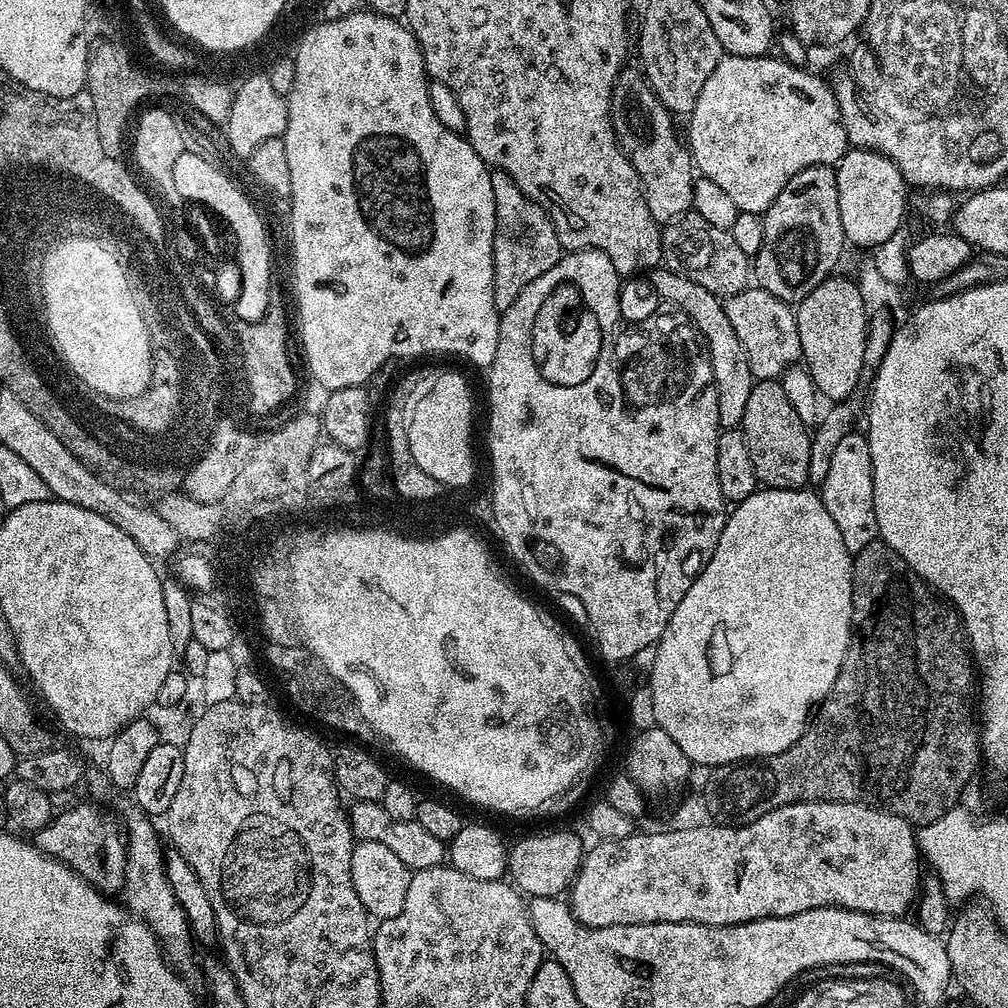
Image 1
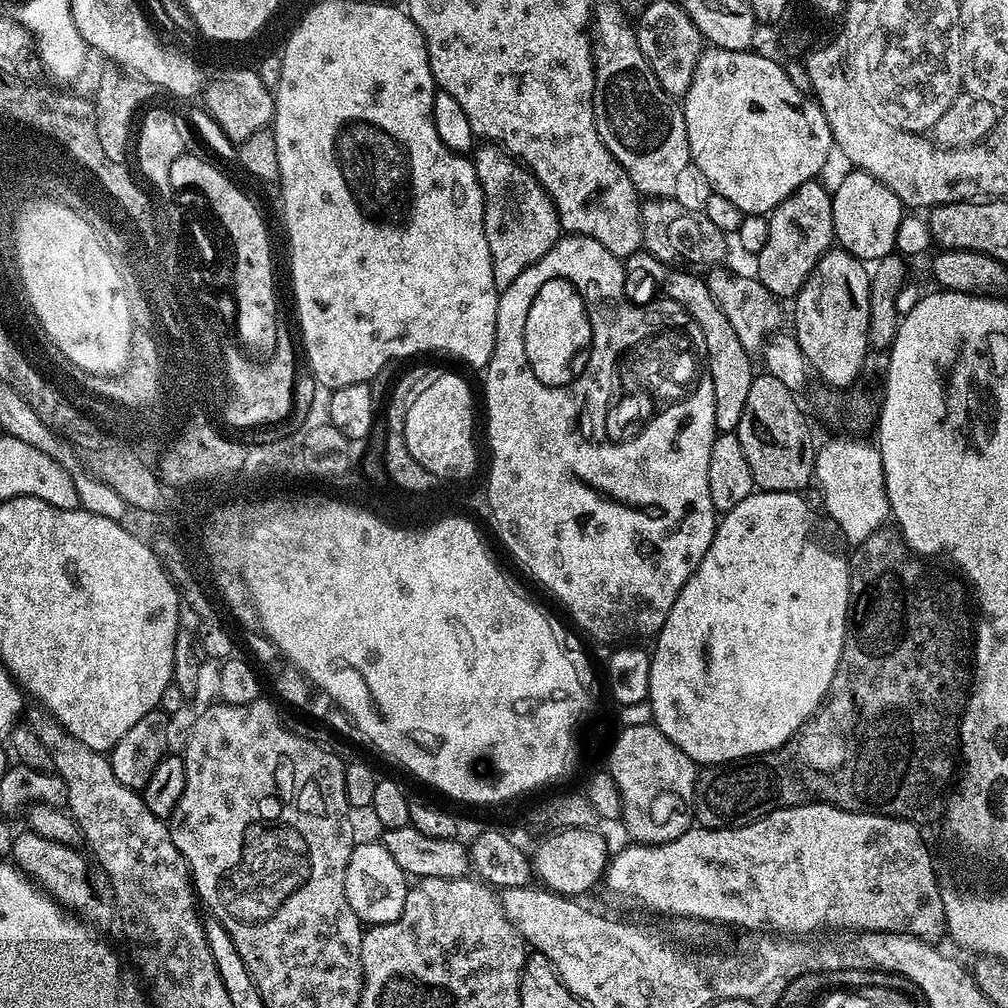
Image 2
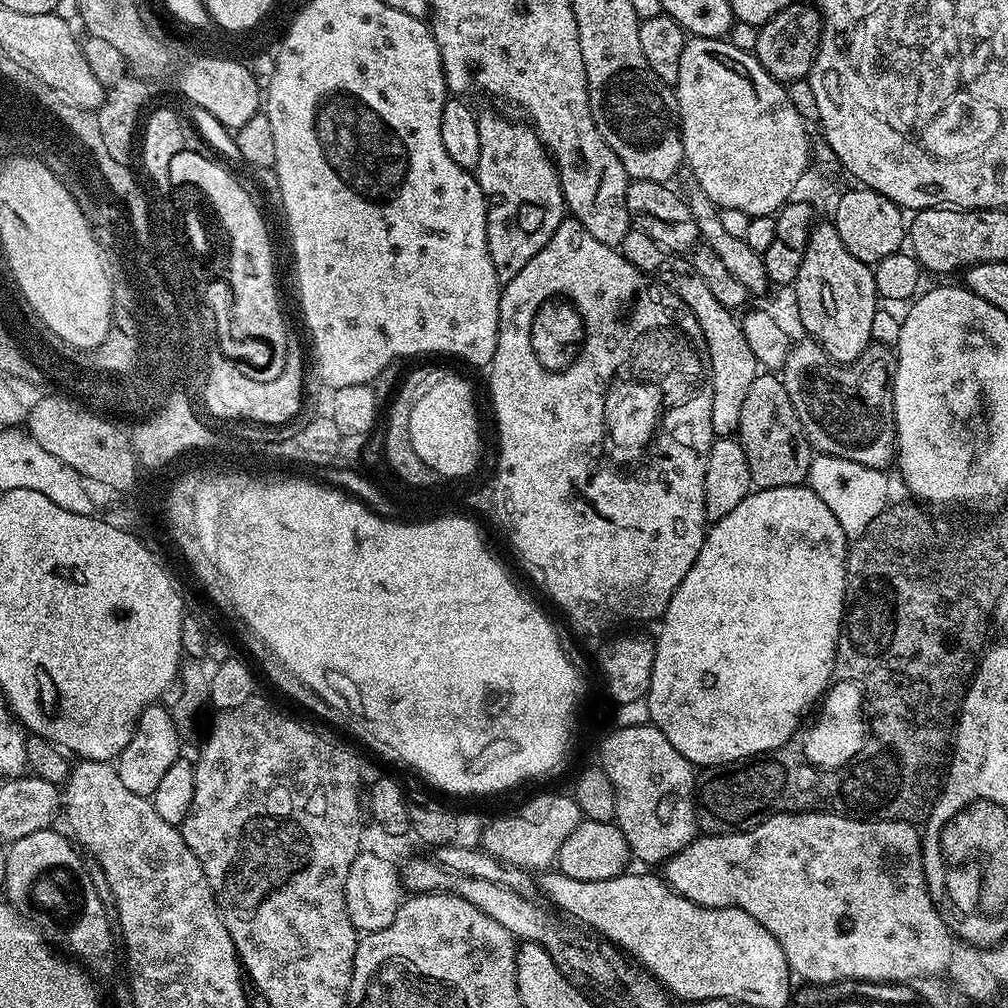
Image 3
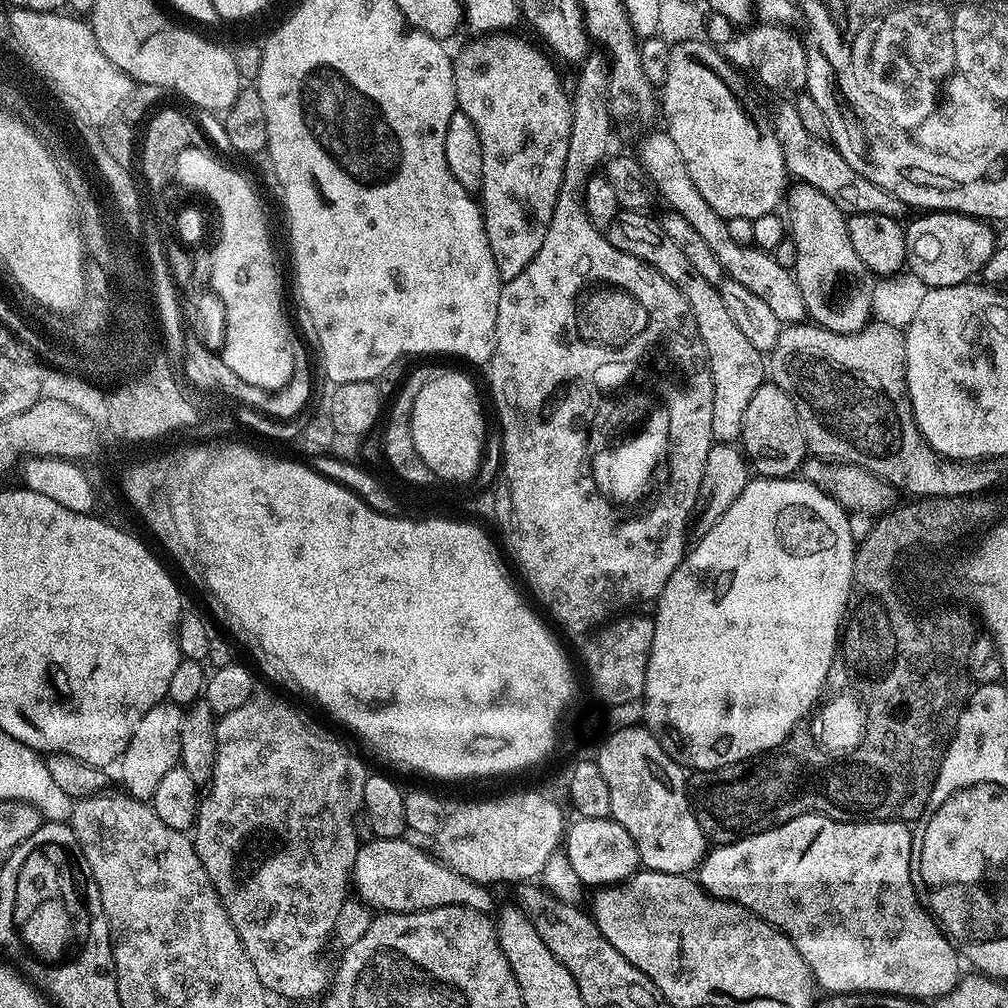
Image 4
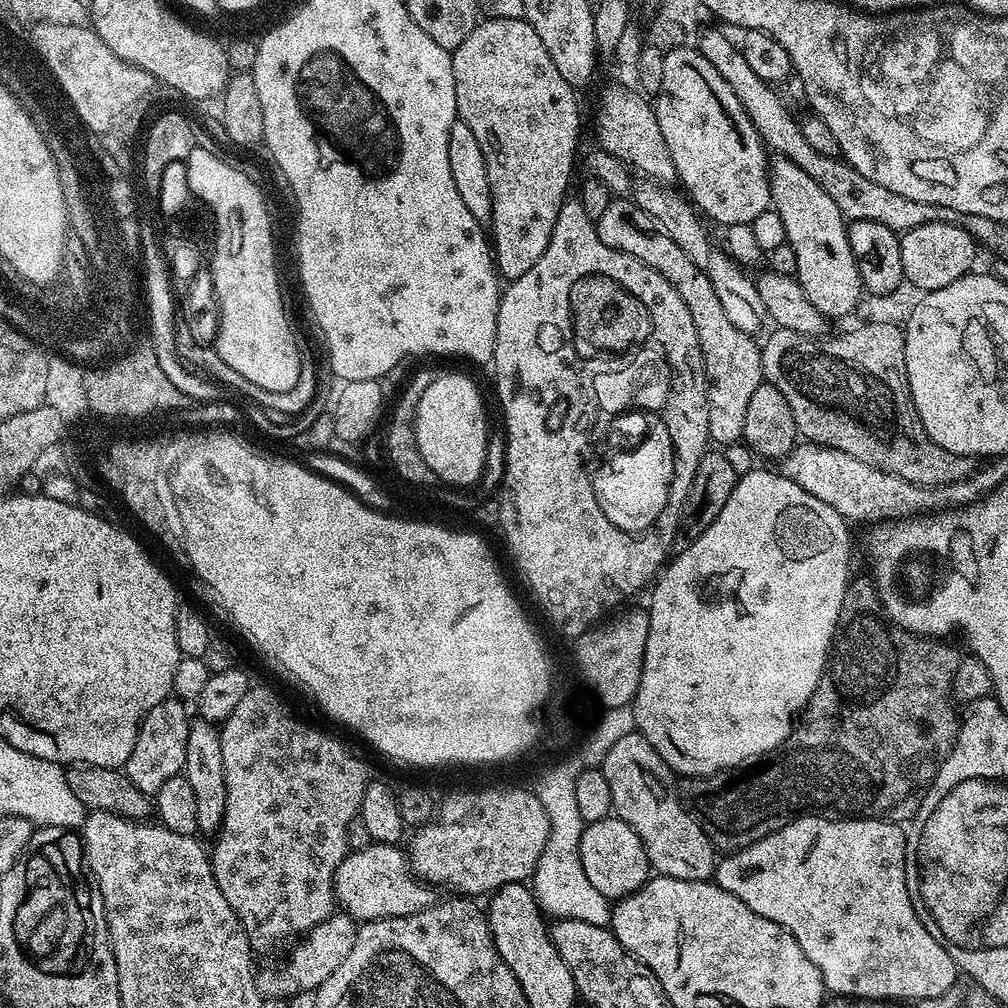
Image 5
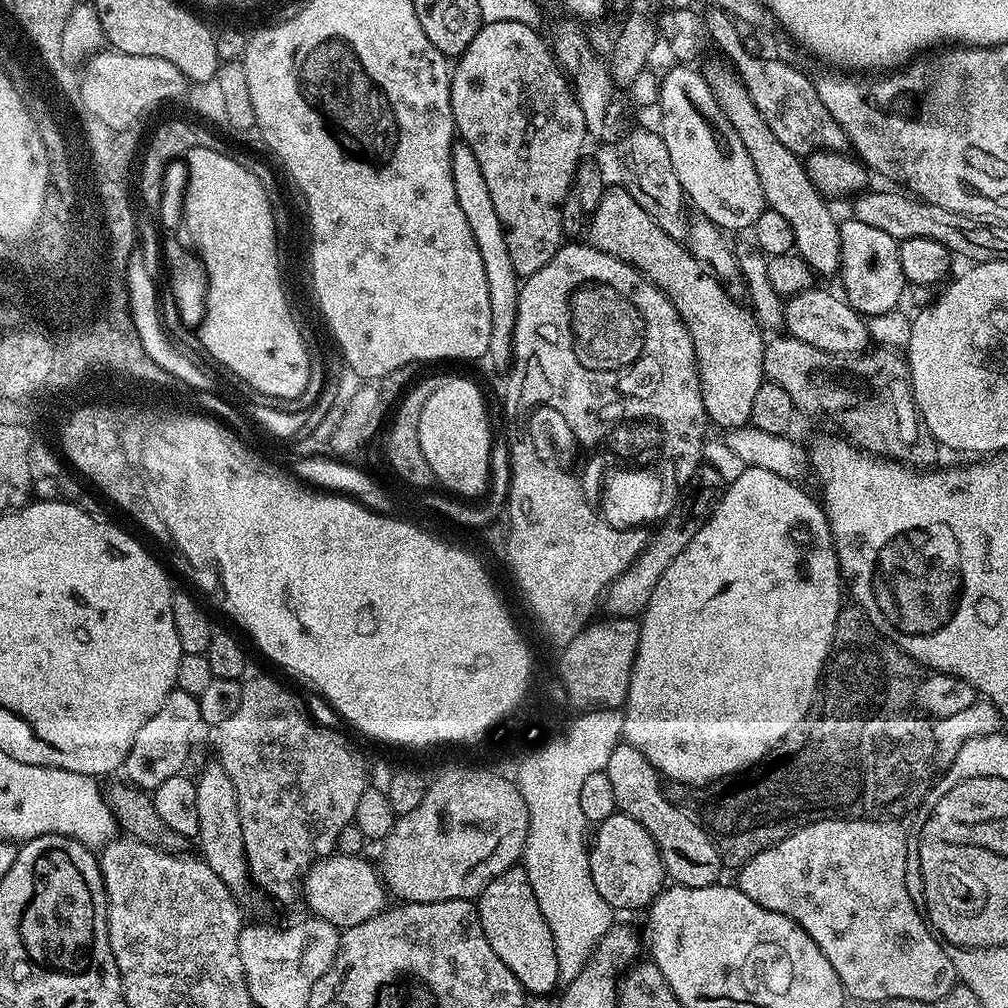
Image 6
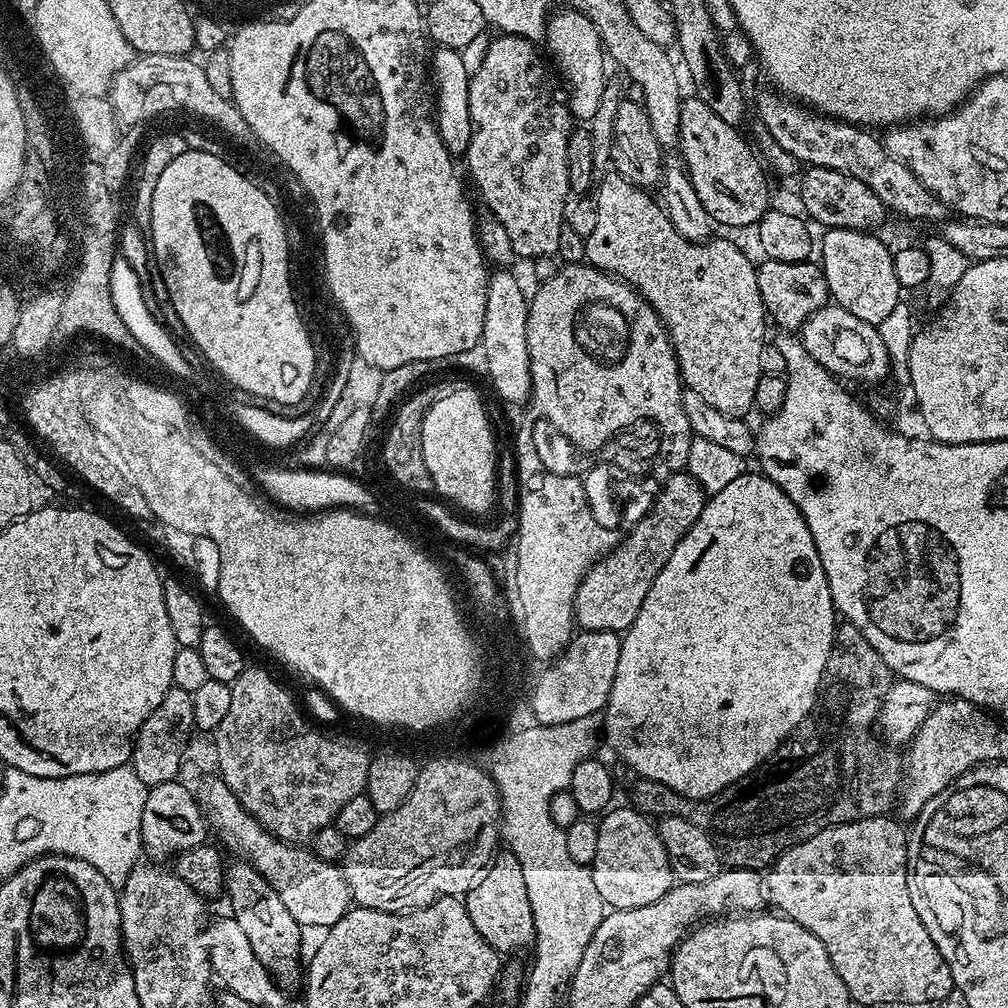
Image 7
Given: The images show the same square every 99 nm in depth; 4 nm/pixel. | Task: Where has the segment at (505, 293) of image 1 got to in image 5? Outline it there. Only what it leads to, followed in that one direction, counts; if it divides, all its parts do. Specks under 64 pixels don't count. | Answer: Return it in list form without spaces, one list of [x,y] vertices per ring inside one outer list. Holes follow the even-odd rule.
[[[489,15],[488,20],[481,19],[466,34],[466,42],[462,46],[451,49],[452,65],[454,66],[454,94],[456,95],[456,115],[470,131],[474,133],[478,141],[478,147],[482,149],[482,158],[486,158],[486,174],[490,174],[490,194],[492,195],[492,218],[490,221],[490,243],[494,253],[496,271],[505,281],[511,282],[522,278],[526,270],[542,258],[542,250],[550,242],[550,234],[554,230],[554,222],[558,218],[558,210],[563,206],[566,197],[569,195],[568,183],[572,180],[572,163],[576,160],[576,147],[580,144],[580,104],[576,101],[577,89],[558,74],[558,66],[554,66],[554,58],[542,46],[542,38],[530,26],[528,21],[521,17],[498,17]]]

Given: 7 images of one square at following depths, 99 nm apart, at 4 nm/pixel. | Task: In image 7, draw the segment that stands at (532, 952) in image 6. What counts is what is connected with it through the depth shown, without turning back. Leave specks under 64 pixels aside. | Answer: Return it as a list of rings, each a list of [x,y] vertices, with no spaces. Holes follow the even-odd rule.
[[[504,850],[488,865],[482,879],[463,897],[466,910],[474,926],[486,942],[501,954],[516,952],[519,948],[531,949],[536,942],[534,910],[530,910],[530,898],[526,898],[526,878],[522,878],[522,866],[514,854]]]

